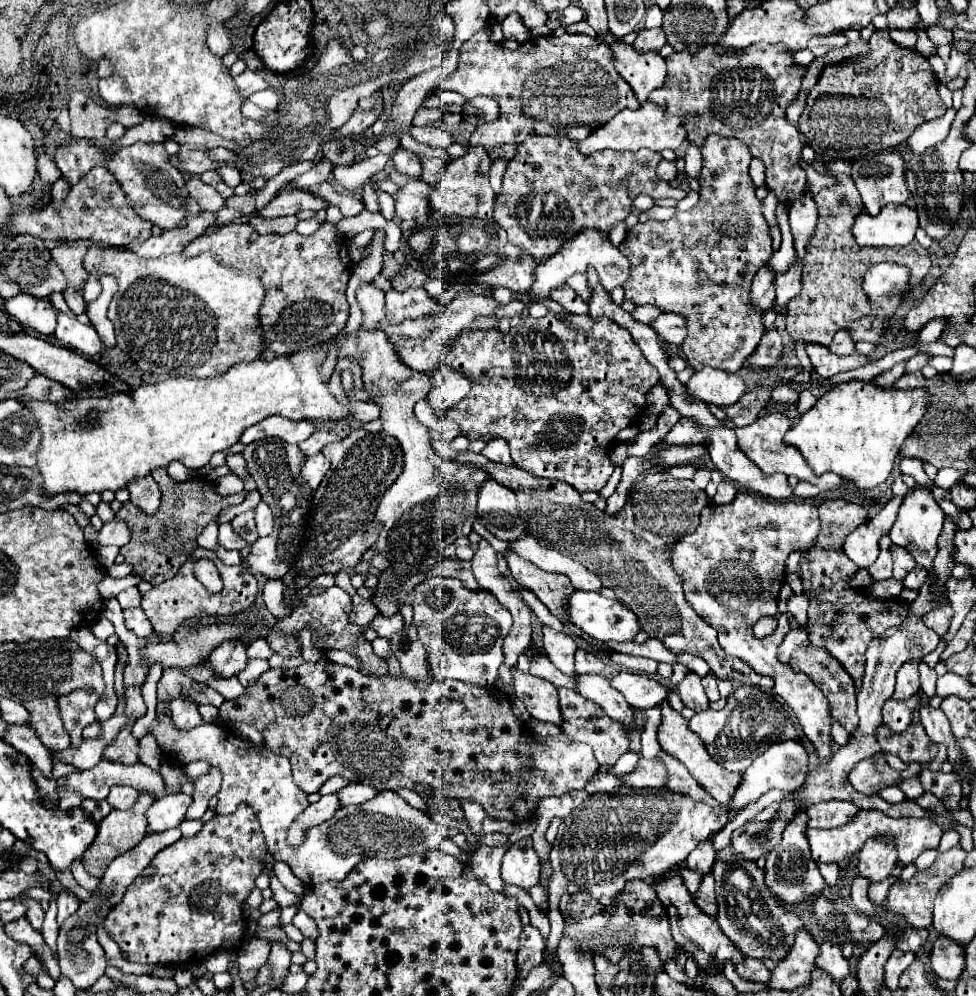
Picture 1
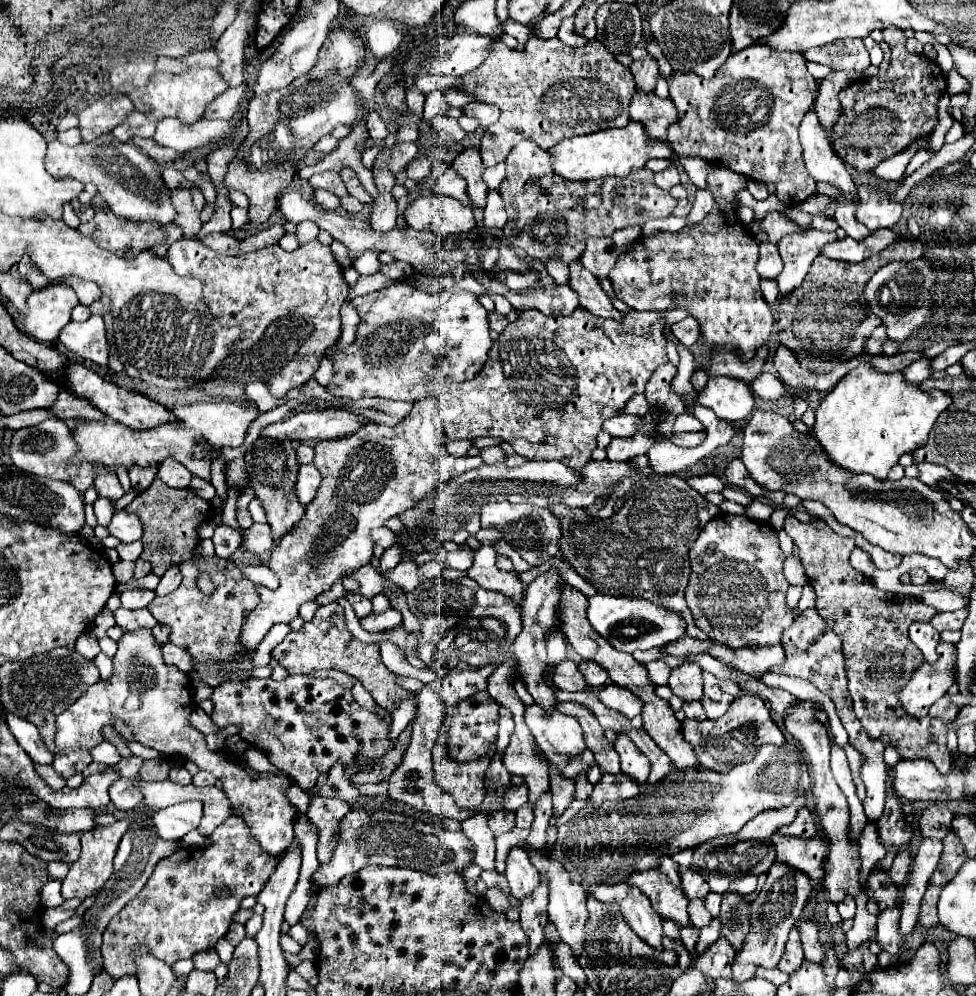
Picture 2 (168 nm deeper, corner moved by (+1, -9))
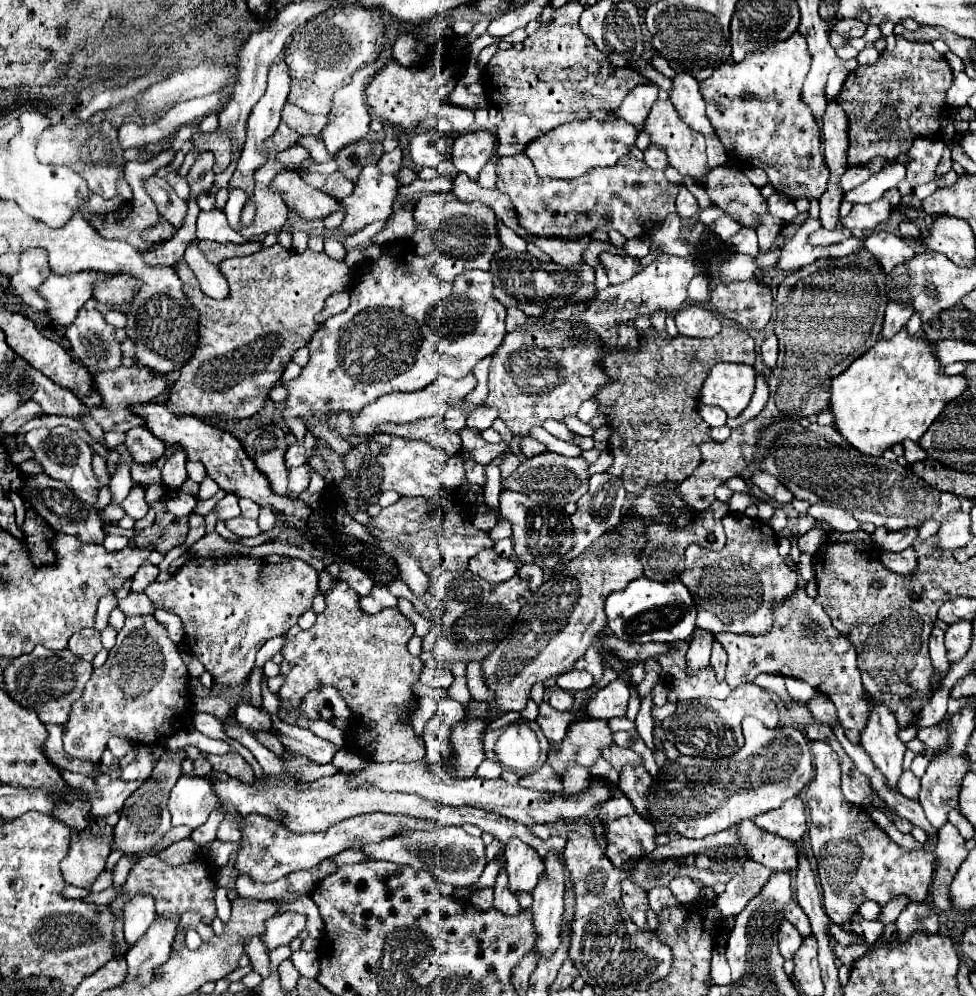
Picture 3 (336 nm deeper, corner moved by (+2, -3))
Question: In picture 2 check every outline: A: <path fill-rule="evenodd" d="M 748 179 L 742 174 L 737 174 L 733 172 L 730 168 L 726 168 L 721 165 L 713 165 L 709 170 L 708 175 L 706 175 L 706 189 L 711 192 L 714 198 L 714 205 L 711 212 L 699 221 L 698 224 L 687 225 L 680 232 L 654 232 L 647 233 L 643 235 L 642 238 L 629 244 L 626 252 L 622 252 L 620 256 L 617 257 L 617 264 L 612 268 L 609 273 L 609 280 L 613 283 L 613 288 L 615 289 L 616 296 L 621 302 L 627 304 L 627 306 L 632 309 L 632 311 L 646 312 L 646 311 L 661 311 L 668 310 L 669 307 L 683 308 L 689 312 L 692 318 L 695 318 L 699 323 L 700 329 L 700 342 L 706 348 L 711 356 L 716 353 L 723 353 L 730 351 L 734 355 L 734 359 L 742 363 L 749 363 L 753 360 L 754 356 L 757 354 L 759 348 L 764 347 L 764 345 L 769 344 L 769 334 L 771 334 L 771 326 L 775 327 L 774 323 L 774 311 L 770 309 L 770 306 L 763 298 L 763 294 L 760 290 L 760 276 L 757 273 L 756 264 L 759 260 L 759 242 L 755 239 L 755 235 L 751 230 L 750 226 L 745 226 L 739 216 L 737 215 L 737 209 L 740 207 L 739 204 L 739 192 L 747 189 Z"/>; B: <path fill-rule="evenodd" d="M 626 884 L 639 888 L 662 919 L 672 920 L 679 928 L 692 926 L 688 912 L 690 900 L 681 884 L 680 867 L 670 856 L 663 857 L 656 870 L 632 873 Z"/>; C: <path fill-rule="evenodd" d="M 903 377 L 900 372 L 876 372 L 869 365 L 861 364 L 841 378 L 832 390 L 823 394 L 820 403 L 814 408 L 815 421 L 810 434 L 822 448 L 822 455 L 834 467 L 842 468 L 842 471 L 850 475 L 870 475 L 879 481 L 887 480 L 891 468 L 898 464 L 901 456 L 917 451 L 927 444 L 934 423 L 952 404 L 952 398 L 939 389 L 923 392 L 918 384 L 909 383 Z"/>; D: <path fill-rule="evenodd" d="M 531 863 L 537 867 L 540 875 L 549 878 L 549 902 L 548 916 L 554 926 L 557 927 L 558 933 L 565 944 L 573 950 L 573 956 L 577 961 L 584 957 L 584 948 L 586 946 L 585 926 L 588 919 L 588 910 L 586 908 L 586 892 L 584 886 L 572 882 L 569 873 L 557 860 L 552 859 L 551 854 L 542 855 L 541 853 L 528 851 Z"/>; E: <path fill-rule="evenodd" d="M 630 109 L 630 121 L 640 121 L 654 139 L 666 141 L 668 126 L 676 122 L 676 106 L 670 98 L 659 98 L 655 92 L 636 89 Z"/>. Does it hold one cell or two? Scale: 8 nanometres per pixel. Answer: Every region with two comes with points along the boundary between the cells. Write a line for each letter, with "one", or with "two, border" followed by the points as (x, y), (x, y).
A: one
B: one
C: one
D: one
E: one

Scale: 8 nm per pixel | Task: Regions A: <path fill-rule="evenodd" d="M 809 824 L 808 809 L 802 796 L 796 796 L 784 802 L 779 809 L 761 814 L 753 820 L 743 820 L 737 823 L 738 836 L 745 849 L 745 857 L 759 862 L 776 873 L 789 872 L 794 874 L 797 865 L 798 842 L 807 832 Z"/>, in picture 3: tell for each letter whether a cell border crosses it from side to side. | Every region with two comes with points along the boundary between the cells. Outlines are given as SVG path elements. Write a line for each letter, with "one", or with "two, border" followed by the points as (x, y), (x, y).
A: two, border (753, 820), (760, 828), (797, 844)

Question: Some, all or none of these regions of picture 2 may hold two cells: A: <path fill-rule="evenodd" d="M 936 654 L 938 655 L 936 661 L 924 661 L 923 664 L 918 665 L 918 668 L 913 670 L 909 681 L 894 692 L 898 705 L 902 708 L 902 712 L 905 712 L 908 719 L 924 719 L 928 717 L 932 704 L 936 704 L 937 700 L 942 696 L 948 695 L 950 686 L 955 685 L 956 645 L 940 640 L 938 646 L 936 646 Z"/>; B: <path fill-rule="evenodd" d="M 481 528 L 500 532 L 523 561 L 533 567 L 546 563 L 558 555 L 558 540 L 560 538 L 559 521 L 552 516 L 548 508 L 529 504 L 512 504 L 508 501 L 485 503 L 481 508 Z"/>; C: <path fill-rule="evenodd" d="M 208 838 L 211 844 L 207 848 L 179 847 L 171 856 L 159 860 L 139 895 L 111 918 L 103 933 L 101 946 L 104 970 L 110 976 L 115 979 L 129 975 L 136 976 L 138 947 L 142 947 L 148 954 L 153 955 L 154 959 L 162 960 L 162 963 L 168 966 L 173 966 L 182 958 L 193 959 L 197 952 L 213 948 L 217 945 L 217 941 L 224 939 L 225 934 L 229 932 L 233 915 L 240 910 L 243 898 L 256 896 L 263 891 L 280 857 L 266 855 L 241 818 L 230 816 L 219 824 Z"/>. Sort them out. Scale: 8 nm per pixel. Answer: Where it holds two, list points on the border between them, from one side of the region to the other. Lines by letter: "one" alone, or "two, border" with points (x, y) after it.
A: one
B: one
C: one

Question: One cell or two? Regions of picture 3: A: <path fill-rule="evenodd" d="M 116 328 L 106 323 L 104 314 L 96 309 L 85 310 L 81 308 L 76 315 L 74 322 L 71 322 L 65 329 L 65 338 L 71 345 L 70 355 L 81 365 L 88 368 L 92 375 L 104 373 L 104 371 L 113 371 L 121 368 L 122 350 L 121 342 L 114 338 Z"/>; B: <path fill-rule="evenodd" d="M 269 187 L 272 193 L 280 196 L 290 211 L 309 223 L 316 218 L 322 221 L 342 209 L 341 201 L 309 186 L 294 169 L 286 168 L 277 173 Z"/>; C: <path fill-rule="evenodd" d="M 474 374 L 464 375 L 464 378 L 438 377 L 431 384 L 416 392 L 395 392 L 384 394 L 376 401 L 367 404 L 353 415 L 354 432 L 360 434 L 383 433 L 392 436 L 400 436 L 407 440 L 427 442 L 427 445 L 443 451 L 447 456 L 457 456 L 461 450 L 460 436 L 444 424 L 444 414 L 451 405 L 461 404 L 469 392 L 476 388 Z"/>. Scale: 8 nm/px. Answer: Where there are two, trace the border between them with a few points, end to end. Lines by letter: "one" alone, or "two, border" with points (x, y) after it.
A: one
B: one
C: two, border (443, 416), (430, 415), (399, 424), (386, 421), (375, 429), (377, 432)

